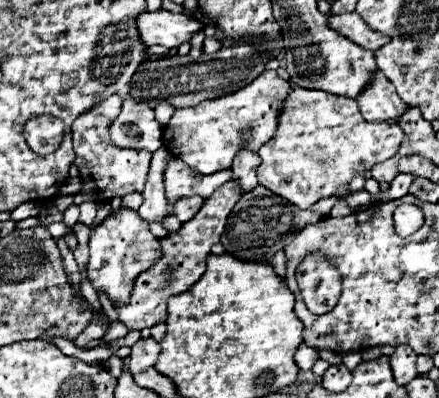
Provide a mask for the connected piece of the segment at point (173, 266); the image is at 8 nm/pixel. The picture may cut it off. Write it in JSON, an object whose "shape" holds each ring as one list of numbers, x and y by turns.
{"shape":[[226,182,204,202,200,212,190,222,186,222,176,234,160,240,164,256,158,260,158,264,146,270,146,274,142,272,138,276,134,290,132,290,132,302,114,306,116,312,120,314,120,322,124,322,130,330,144,330,144,328,152,328,154,324,166,320,168,298,186,292,192,284,196,284,202,278,206,270,206,258,210,254,210,248,216,242,220,242,222,230,226,228,226,218,238,200,240,200,240,192,236,190,236,184]]}

